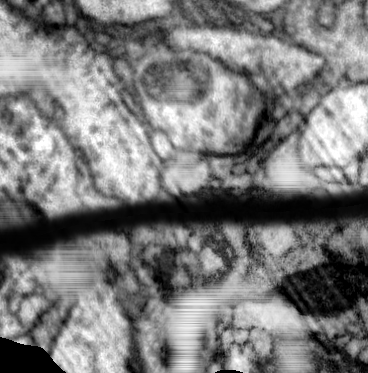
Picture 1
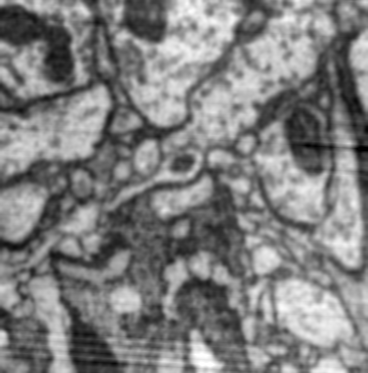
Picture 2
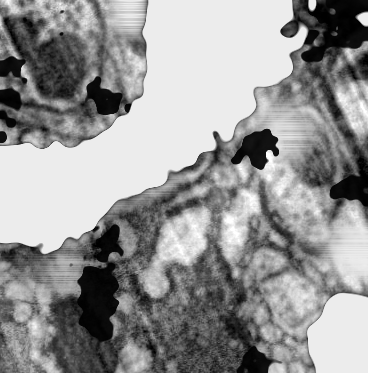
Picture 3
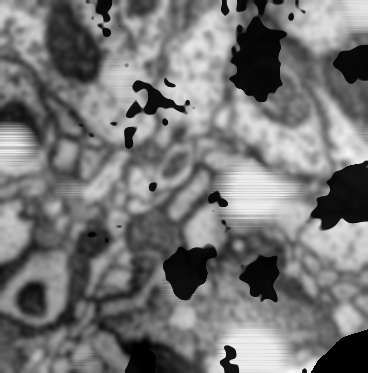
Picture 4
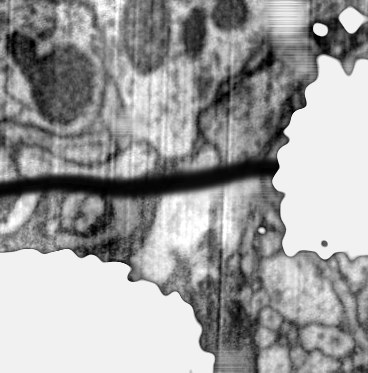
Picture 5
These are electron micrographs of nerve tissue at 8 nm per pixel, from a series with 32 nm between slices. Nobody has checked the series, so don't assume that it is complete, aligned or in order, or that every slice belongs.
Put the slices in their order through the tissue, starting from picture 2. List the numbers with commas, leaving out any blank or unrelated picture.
2, 1, 4, 3, 5

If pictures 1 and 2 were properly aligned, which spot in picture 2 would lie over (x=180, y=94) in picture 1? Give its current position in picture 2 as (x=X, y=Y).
(x=297, y=151)

